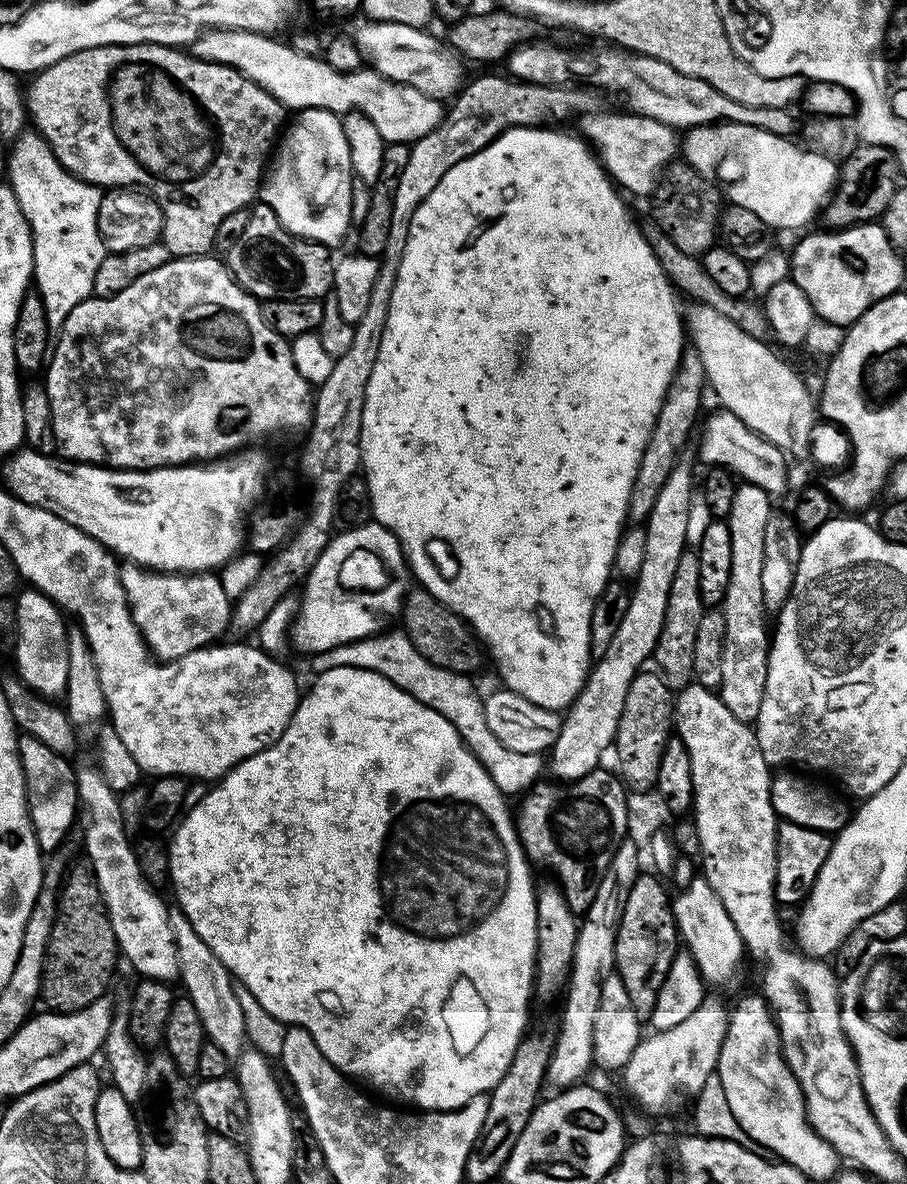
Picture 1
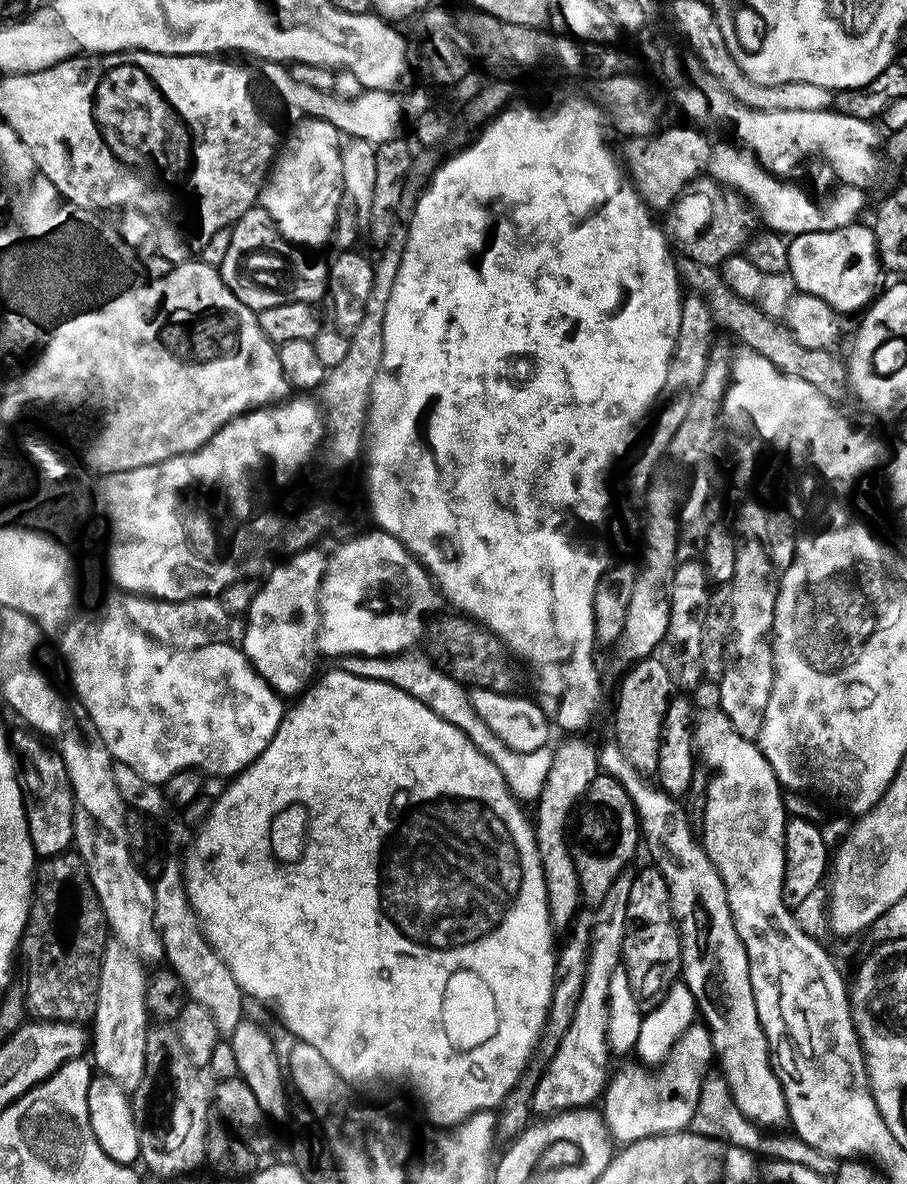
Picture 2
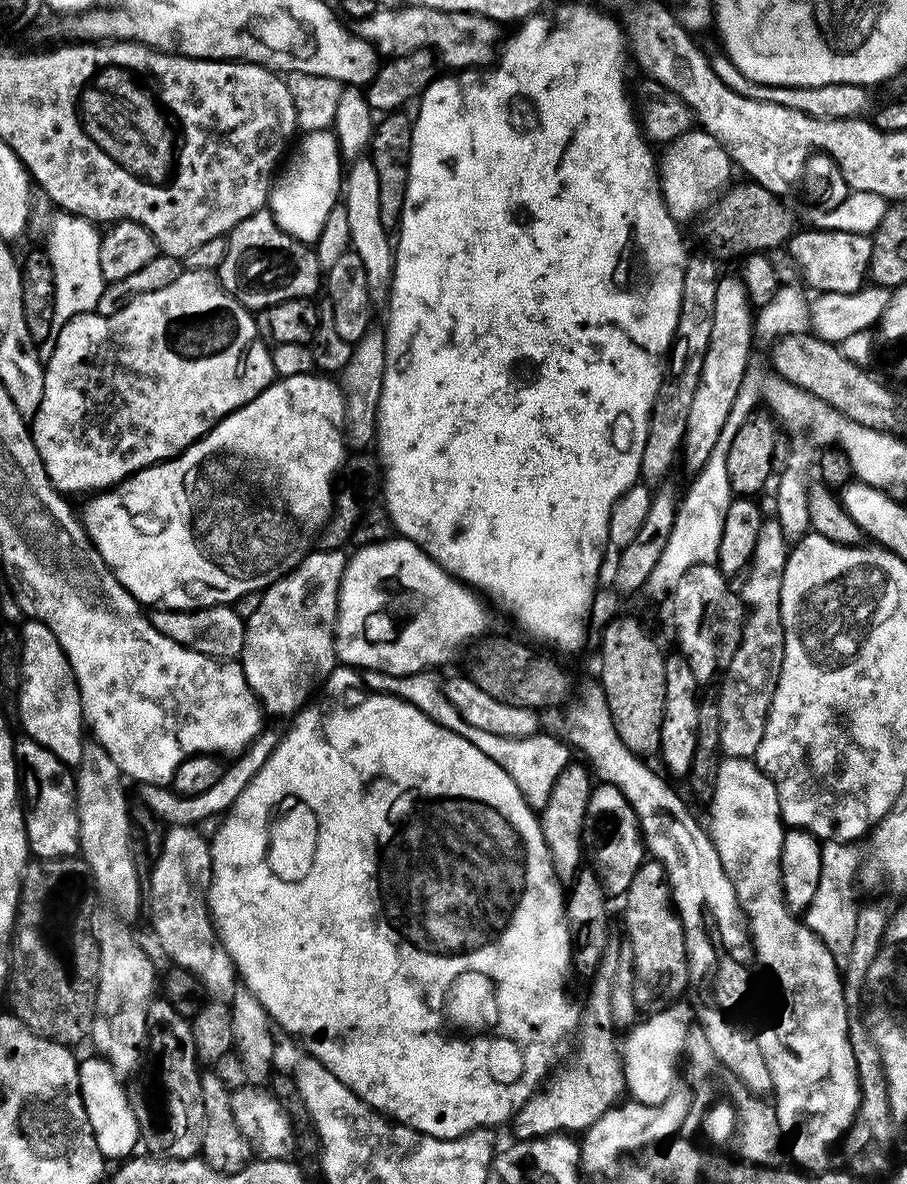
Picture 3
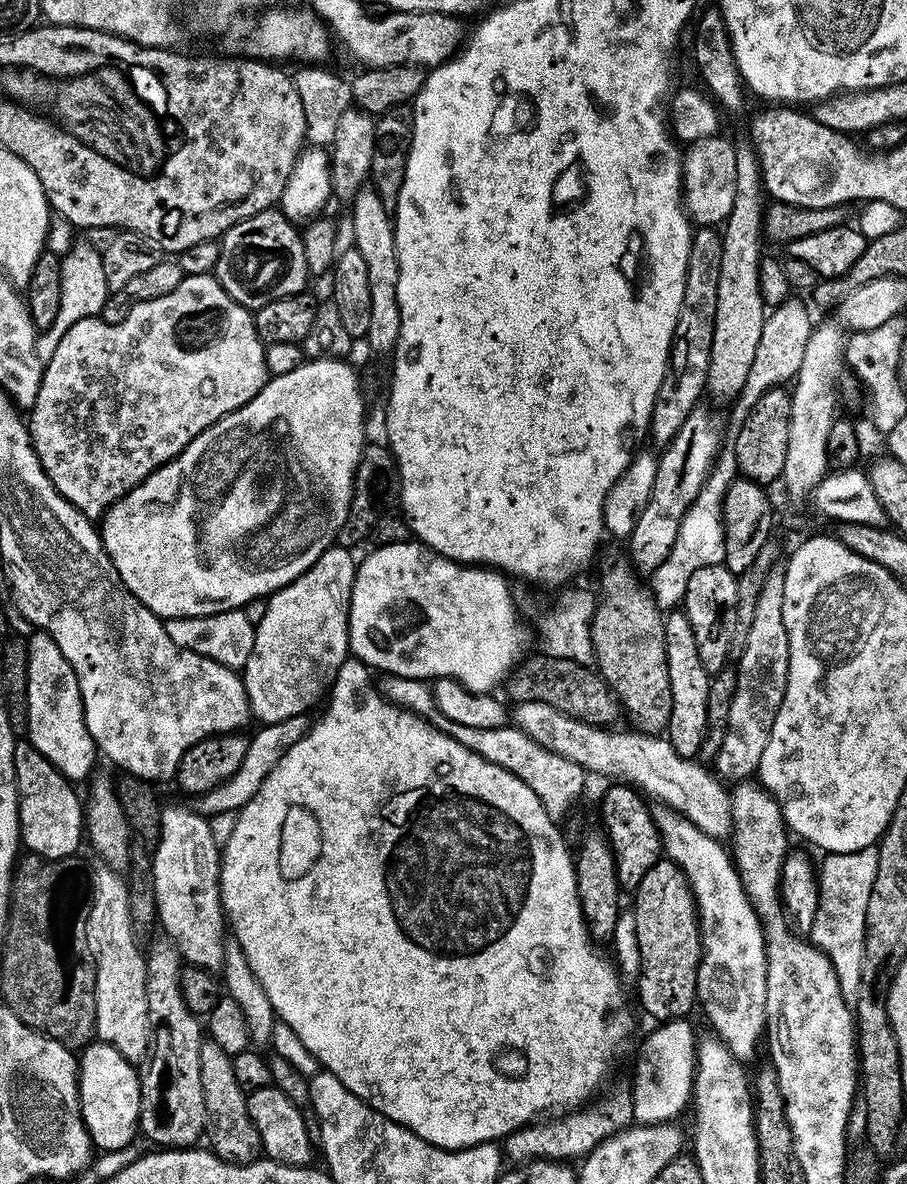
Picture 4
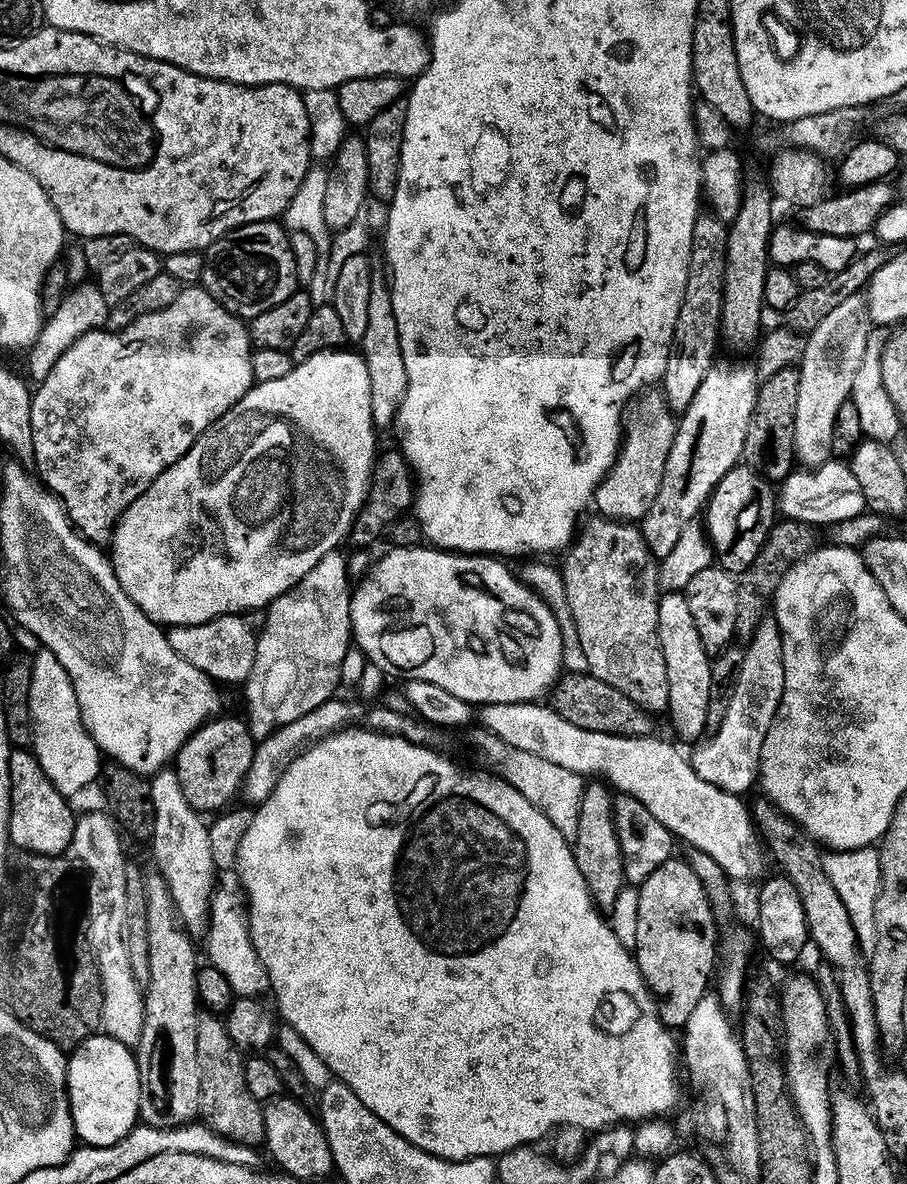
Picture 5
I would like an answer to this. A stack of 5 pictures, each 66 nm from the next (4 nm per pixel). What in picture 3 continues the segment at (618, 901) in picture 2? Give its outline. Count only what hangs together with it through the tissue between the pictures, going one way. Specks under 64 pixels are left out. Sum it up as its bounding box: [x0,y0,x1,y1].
[510,943,625,1141]

